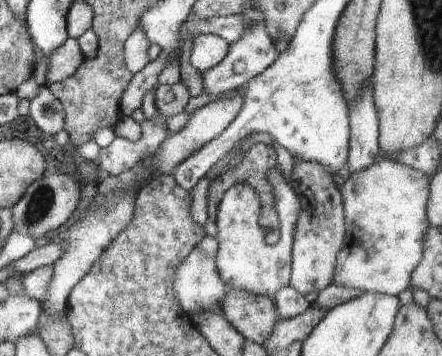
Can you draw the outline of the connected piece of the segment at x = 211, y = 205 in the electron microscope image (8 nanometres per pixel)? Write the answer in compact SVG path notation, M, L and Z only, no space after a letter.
M262 142L253 143L247 150L243 151L243 158L235 166L224 170L224 173L221 173L210 184L206 196L208 200L208 219L216 222L222 195L225 194L226 190L229 190L229 187L232 187L237 183L249 183L256 190L261 201L259 226L261 230L263 230L263 228L265 228L265 230L269 230L267 234L263 234L263 239L269 245L276 243L280 238L280 222L276 211L274 190L268 178L269 173L277 168L278 162L274 148Z

